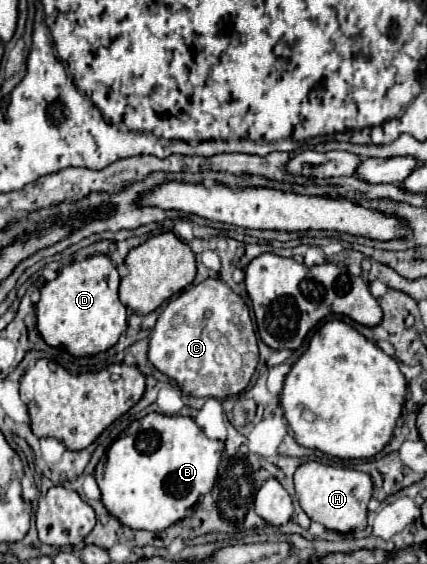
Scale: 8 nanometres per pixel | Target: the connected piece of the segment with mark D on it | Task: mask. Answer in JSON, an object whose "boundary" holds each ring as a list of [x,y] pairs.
{"boundary":[[[97,254],[81,262],[71,262],[59,270],[59,276],[41,288],[41,300],[37,304],[37,328],[49,346],[65,346],[73,356],[91,356],[111,348],[119,336],[127,330],[127,308],[119,296],[119,272],[109,256]]]}

